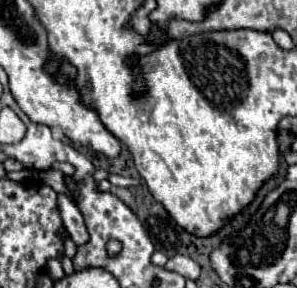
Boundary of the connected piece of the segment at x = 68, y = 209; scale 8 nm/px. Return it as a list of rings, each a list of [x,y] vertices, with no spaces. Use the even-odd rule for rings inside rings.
[[[64,194],[58,196],[58,206],[60,206],[60,214],[62,214],[62,222],[70,234],[70,238],[74,240],[76,246],[82,246],[88,242],[88,230],[82,218],[82,212],[78,210],[78,206]]]

